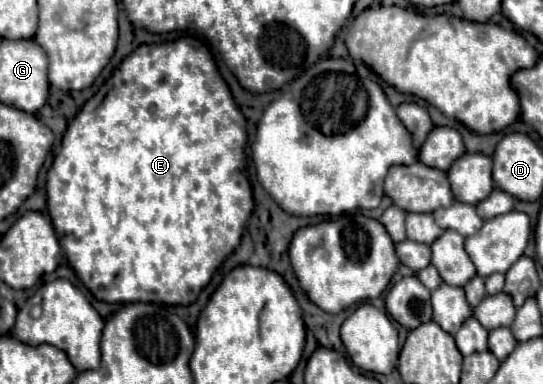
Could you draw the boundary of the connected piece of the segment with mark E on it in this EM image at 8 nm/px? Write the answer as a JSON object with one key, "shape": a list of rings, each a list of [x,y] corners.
{"shape":[[[184,36],[172,42],[140,46],[130,56],[122,60],[116,68],[112,78],[92,96],[76,118],[70,122],[64,138],[62,148],[54,158],[54,164],[46,178],[46,192],[48,192],[48,214],[52,218],[54,230],[58,238],[72,238],[60,240],[62,250],[84,282],[84,286],[104,302],[162,302],[174,306],[188,306],[192,304],[200,290],[210,282],[214,270],[236,250],[242,238],[242,228],[248,216],[252,214],[254,200],[252,188],[248,178],[245,178],[246,165],[244,149],[246,147],[246,120],[234,108],[230,90],[226,82],[218,76],[210,50],[196,38]]]}

